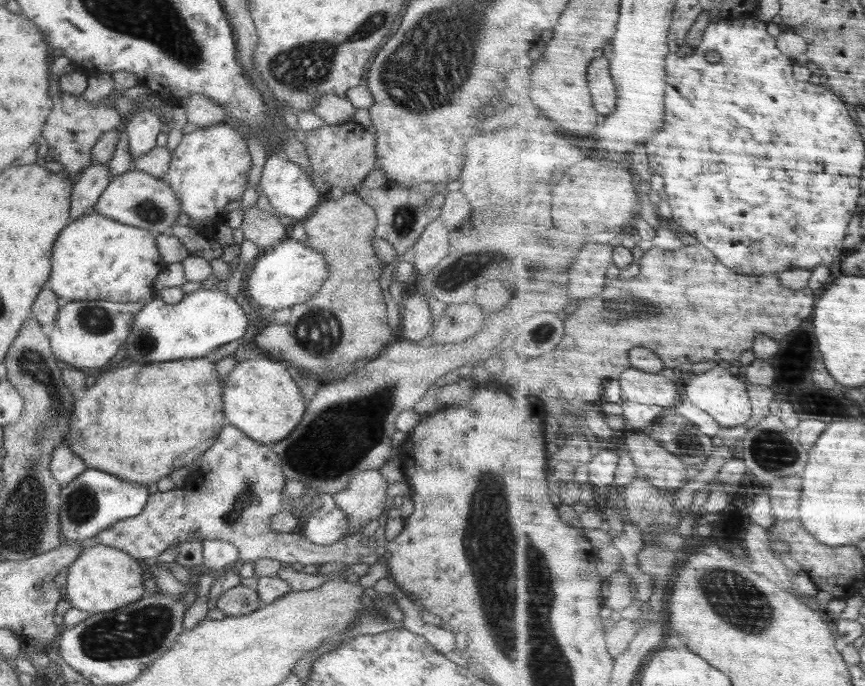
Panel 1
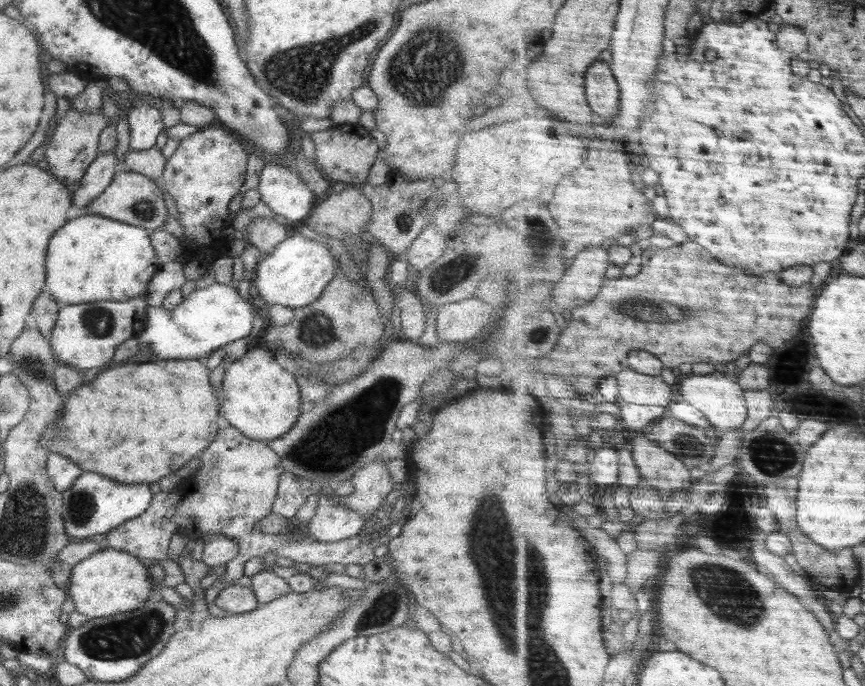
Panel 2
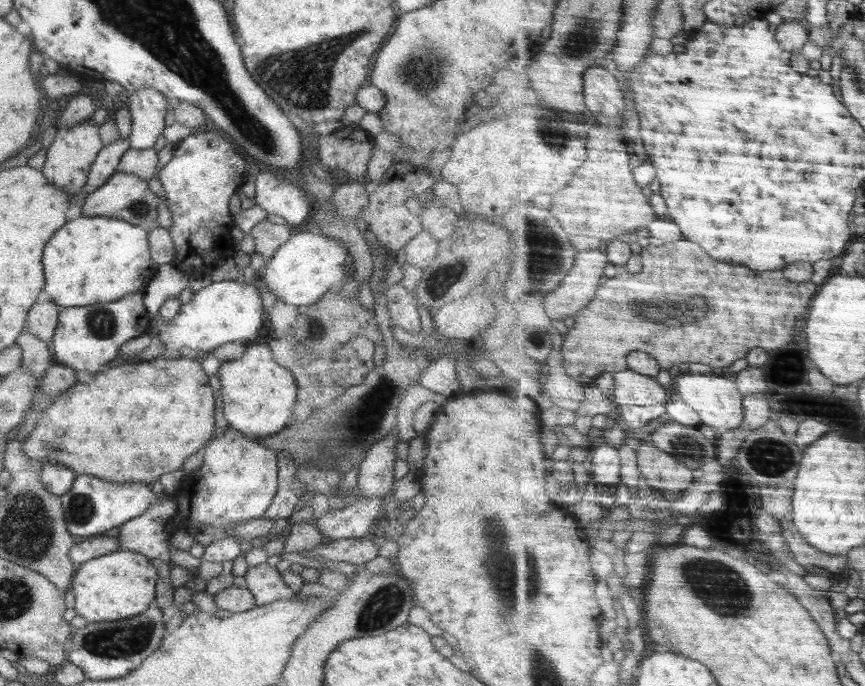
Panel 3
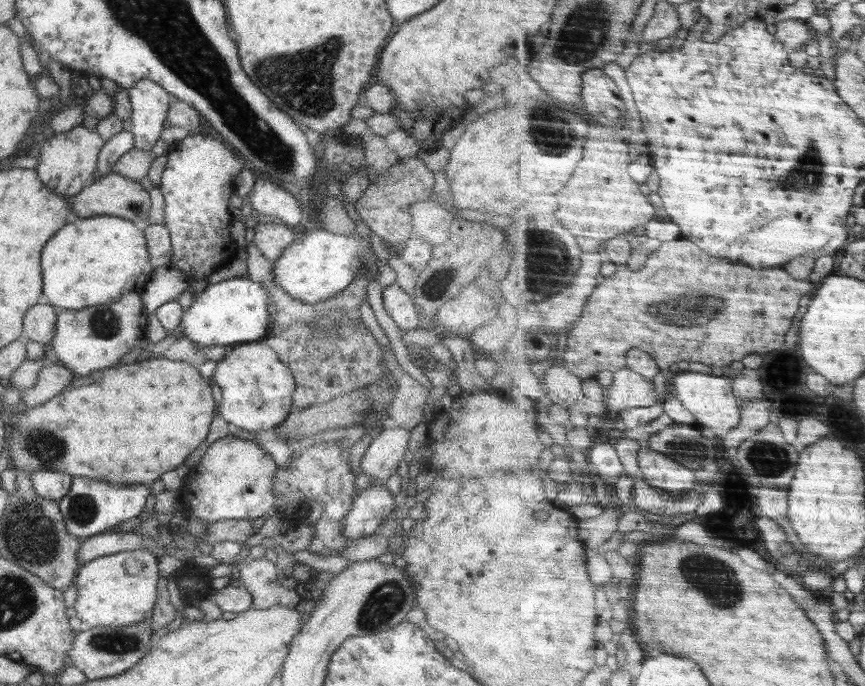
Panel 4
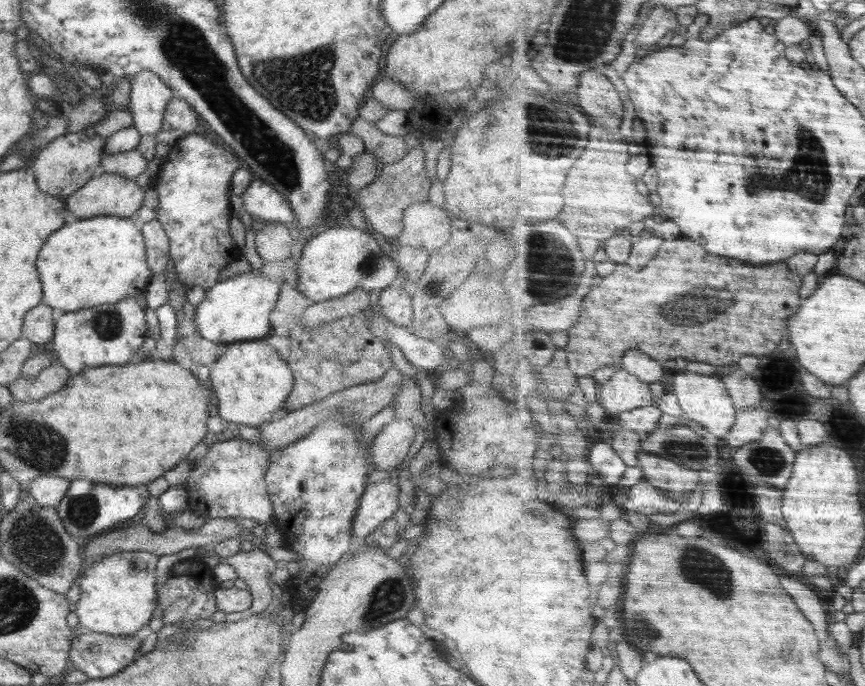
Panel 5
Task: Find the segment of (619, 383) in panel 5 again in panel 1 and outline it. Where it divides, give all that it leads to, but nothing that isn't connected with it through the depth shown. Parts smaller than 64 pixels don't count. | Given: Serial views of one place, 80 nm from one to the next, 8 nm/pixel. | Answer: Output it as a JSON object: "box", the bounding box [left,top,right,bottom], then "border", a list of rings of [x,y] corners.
{"box":[619,367,681,409],"border":[[[634,367],[627,368],[619,380],[625,400],[674,409],[681,399],[674,380],[662,373],[651,373]]]}

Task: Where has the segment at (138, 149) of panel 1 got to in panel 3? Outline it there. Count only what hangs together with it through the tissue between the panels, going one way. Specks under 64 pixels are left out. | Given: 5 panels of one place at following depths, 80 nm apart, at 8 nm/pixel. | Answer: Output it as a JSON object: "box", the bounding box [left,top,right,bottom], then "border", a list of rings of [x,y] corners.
{"box":[128,86,166,149],"border":[[[145,86],[128,92],[131,133],[128,137],[134,149],[153,149],[165,129],[166,96],[155,88]]]}

